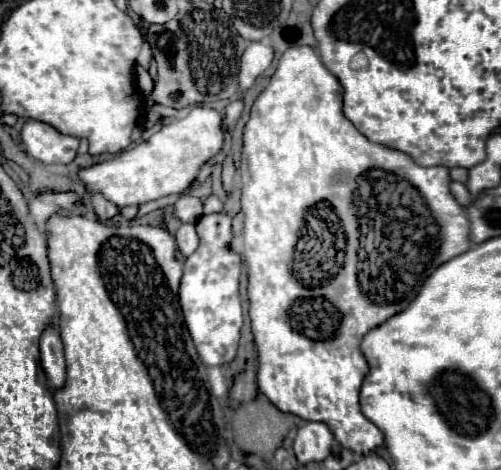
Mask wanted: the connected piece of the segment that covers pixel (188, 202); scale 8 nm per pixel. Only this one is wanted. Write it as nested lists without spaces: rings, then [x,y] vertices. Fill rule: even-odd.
[[[180,197],[174,203],[174,217],[182,223],[196,223],[196,219],[202,215],[202,201],[198,197]]]

